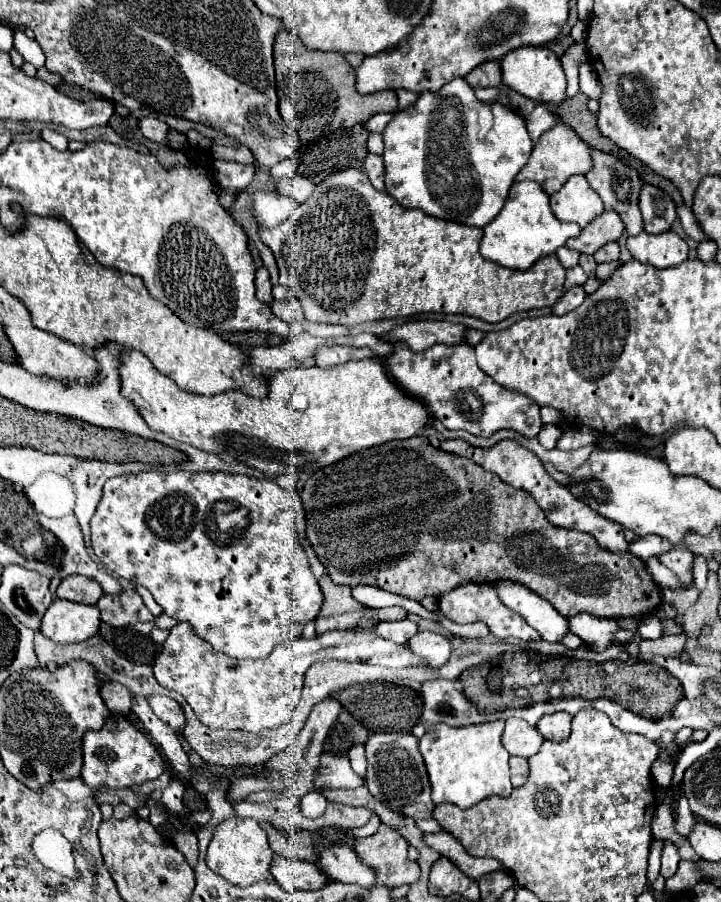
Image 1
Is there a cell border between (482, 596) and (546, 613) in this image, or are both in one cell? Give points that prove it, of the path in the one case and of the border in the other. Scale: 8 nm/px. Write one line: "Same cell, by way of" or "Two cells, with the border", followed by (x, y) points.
Two cells, with the border (493, 585), (497, 597), (510, 610), (521, 614), (528, 624), (539, 630), (540, 636), (543, 639)

